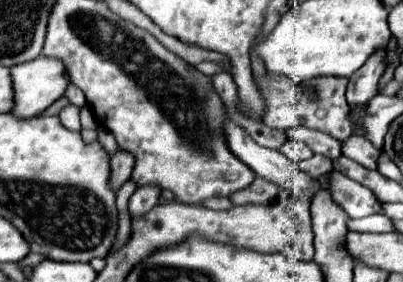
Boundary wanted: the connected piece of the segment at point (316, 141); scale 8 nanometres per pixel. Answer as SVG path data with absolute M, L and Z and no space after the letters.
M298 126L287 129L286 135L288 135L289 140L300 141L309 145L311 150L316 154L322 154L331 159L336 159L342 154L340 142L318 130Z

